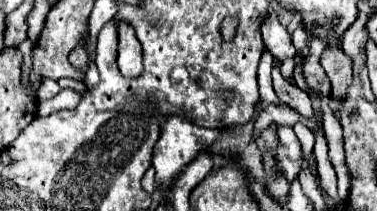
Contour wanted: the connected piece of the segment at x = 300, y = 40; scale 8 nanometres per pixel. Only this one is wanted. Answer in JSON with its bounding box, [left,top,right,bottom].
[292,21,309,57]

